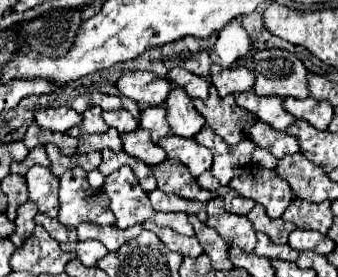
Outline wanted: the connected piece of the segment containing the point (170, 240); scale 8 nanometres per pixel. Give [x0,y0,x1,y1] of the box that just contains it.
[143,221,203,257]

